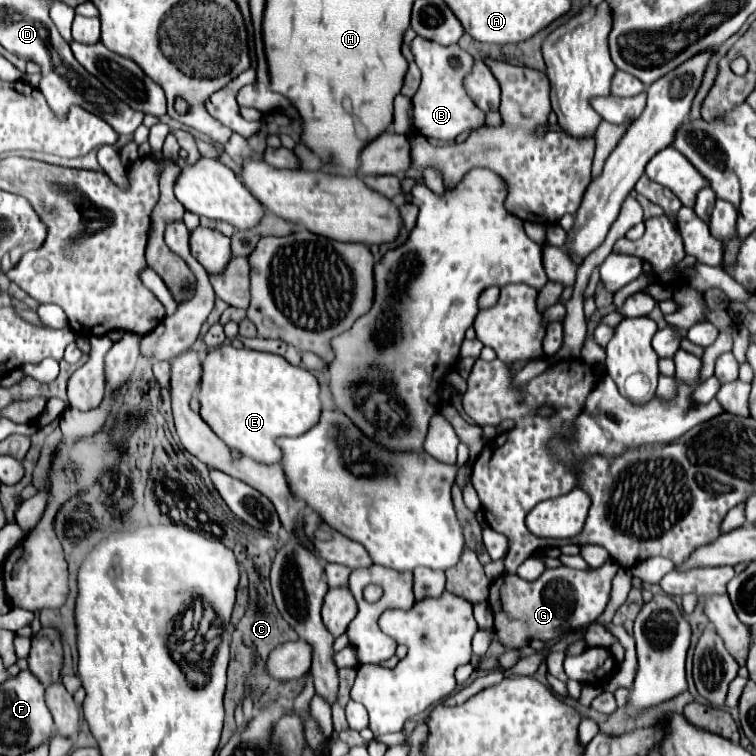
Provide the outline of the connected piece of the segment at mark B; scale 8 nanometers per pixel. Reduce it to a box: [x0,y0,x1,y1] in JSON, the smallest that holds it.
[410,37,484,141]

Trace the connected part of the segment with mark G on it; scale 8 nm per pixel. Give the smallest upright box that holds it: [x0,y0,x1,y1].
[488,559,620,649]

